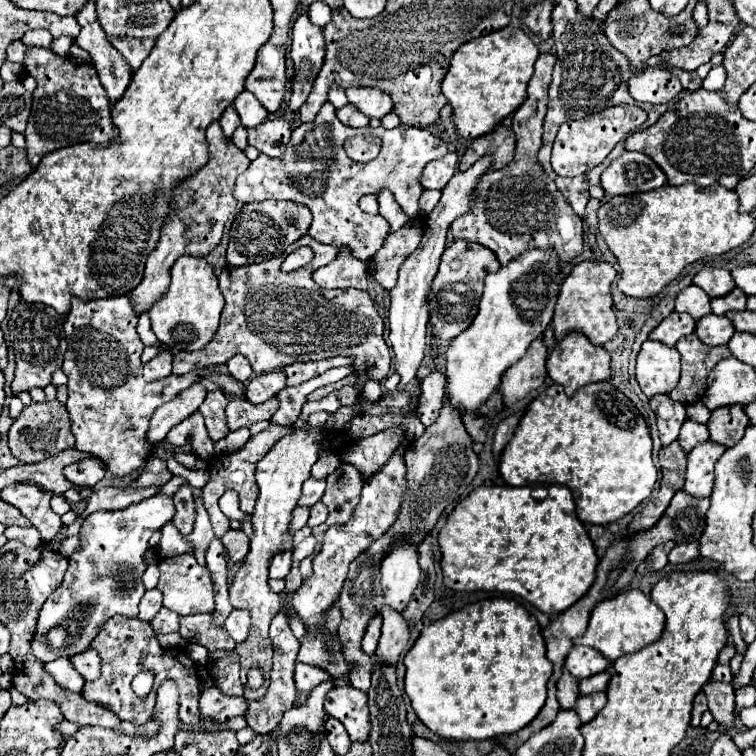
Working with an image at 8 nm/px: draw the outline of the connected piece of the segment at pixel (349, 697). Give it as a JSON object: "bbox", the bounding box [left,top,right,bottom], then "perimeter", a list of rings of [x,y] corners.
{"bbox":[324,685,370,741],"perimeter":[[[352,685],[334,687],[328,691],[324,709],[330,717],[336,717],[346,727],[352,741],[366,741],[370,733],[368,721],[368,697],[352,689]]]}

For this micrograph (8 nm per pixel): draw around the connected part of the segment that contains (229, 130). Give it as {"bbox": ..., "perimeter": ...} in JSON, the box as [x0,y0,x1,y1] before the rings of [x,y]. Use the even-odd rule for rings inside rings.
{"bbox":[220,105,240,137],"perimeter":[[[232,105],[226,107],[226,111],[222,113],[222,117],[220,117],[220,127],[222,127],[222,131],[224,131],[226,137],[232,137],[232,133],[236,131],[236,127],[240,127],[240,117],[238,117],[238,113],[232,109]]]}

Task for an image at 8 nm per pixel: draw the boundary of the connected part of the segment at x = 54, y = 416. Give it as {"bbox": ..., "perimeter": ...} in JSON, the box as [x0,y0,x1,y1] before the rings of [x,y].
{"bbox":[8,401,74,463],"perimeter":[[[44,401],[44,403],[30,403],[24,411],[16,417],[8,433],[8,445],[14,457],[22,463],[36,463],[58,451],[74,447],[74,435],[70,431],[70,417],[66,407],[60,401]]]}

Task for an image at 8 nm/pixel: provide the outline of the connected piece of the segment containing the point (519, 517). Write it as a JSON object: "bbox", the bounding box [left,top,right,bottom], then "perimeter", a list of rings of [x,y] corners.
{"bbox":[438,485,598,615],"perimeter":[[[532,485],[476,487],[466,499],[462,499],[454,507],[438,535],[438,543],[442,549],[440,565],[446,587],[454,591],[512,593],[526,599],[528,603],[532,603],[548,615],[570,609],[580,597],[588,593],[596,579],[598,555],[584,523],[576,517],[572,493],[564,485],[546,485],[548,497],[538,501],[532,497],[532,489]]]}

